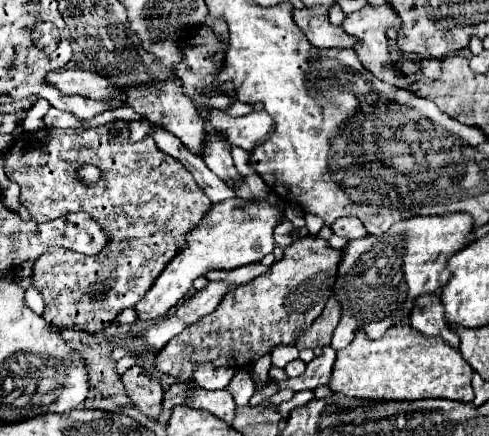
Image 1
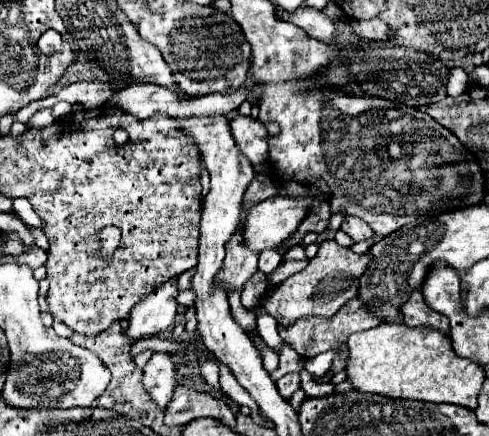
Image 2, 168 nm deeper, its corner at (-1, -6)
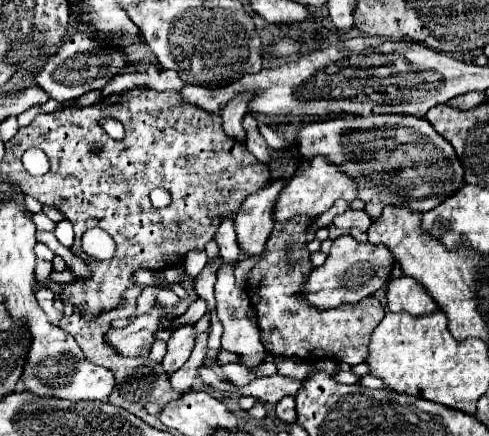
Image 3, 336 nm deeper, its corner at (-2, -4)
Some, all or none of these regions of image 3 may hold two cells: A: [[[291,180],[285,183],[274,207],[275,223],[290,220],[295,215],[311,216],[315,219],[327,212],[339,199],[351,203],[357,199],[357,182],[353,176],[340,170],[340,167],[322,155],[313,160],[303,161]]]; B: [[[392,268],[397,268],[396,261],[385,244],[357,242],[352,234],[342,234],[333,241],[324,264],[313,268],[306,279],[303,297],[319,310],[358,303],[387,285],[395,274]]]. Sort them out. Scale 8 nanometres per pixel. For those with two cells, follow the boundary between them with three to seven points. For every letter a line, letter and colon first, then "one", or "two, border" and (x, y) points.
A: one
B: one

